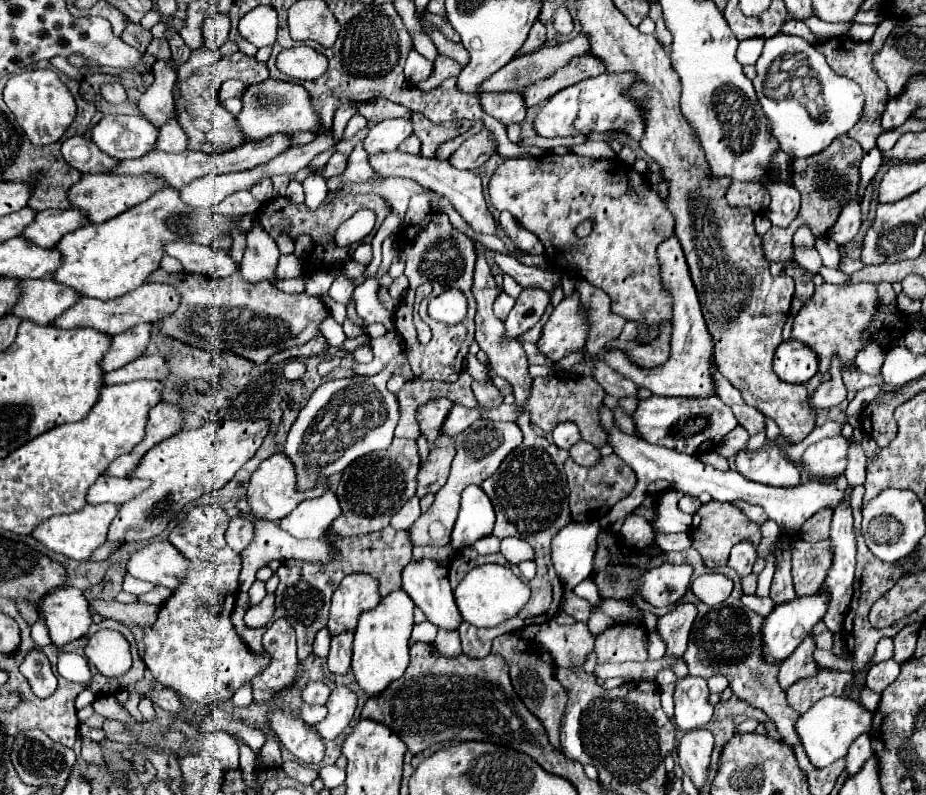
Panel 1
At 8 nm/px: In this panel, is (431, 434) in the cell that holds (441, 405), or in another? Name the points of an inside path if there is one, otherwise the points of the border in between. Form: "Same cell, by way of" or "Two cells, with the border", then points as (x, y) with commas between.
Same cell, by way of (443, 411)

